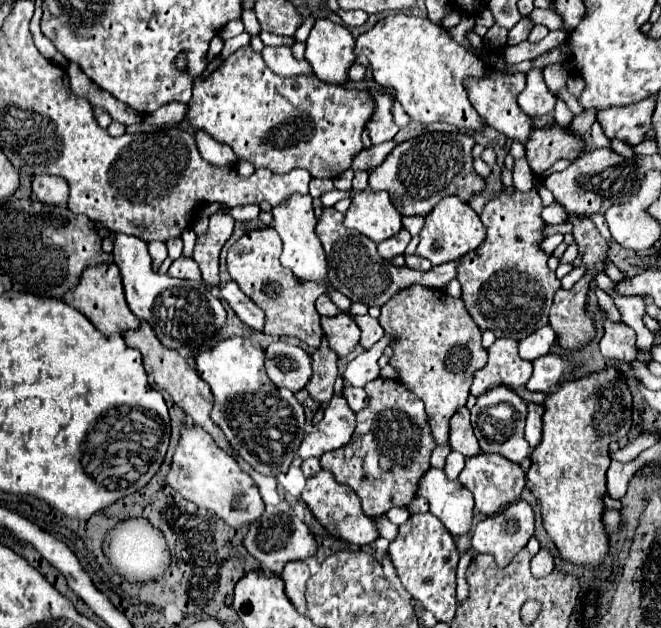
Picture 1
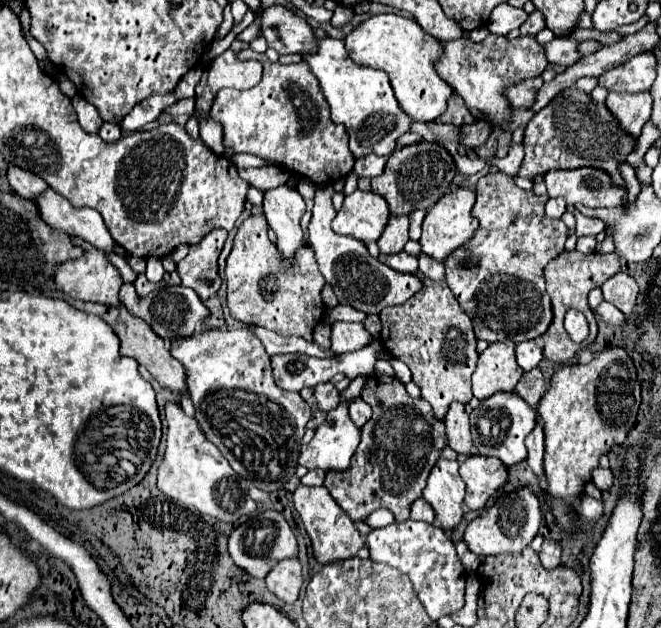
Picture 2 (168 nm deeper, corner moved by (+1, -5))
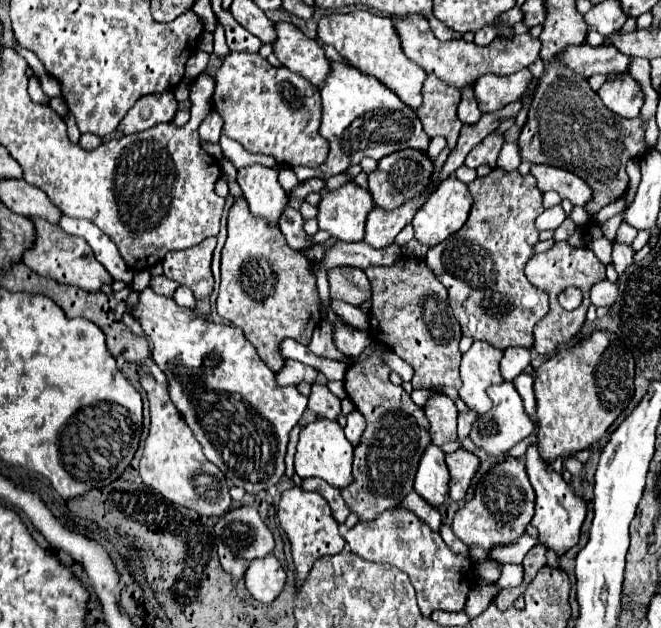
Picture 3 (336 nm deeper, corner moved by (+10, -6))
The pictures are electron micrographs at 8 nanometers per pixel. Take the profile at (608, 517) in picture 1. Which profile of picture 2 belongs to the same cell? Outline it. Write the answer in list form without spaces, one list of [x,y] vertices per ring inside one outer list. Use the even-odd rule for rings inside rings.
[[[586,492],[580,499],[581,514],[592,521],[598,521],[602,518],[604,512],[603,503],[600,500],[590,497]]]

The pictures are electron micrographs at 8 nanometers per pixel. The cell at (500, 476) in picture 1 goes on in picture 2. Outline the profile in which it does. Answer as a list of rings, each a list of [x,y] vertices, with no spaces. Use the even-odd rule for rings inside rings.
[[[470,455],[464,463],[460,463],[460,475],[466,483],[464,503],[478,511],[484,503],[506,483],[508,473],[502,461],[496,457]]]

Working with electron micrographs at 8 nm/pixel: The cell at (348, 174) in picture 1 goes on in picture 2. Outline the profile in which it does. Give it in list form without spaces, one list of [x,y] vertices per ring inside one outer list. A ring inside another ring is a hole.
[[[368,155],[366,159],[358,159],[354,163],[354,173],[358,177],[376,177],[384,171],[384,165],[386,165],[386,159],[384,157],[378,157],[378,155]]]

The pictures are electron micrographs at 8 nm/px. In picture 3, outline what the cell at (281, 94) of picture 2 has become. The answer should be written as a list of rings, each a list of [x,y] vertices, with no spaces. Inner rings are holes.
[[[247,52],[227,54],[215,80],[217,80],[217,86],[213,94],[213,106],[225,122],[223,134],[227,138],[237,140],[247,152],[273,156],[277,164],[319,168],[327,160],[329,142],[325,142],[325,138],[319,134],[321,98],[319,98],[319,90],[315,84],[307,82],[301,74],[295,74],[285,66],[275,68],[259,54],[247,54]]]

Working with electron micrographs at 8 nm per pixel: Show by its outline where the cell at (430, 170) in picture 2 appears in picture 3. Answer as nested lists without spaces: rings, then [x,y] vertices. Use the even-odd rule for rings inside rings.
[[[405,148],[405,150],[399,150],[397,154],[389,154],[379,160],[377,170],[369,174],[369,192],[373,196],[373,202],[379,208],[395,210],[399,206],[403,206],[405,202],[413,200],[415,196],[423,194],[431,182],[431,174],[433,174],[431,158],[421,150]]]

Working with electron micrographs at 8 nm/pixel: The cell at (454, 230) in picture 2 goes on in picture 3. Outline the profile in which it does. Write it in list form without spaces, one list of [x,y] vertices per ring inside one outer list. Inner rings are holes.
[[[449,176],[447,180],[443,180],[439,184],[439,188],[431,194],[431,198],[425,202],[425,206],[417,210],[417,214],[411,222],[415,228],[415,240],[419,240],[421,244],[427,244],[427,246],[437,246],[439,242],[443,242],[451,234],[461,230],[469,218],[471,202],[473,202],[473,198],[467,190],[467,184],[463,184],[455,176]]]

